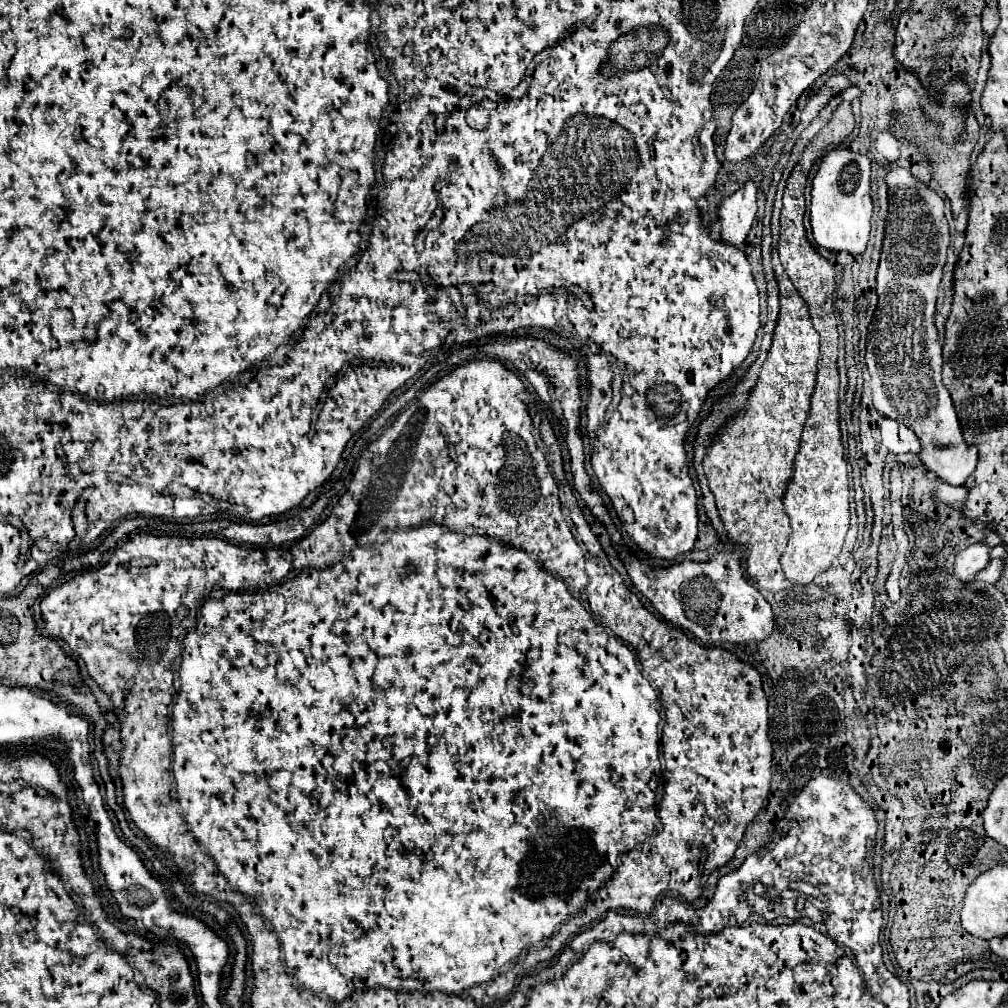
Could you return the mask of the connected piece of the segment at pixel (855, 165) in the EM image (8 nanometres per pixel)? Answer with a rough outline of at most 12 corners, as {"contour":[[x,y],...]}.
{"contour":[[831,149],[811,181],[813,239],[863,253],[871,159]]}

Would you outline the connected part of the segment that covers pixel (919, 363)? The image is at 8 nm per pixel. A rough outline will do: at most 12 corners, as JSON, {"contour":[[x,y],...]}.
{"contour":[[887,173],[873,405],[949,485],[977,467],[941,383],[943,199]]}

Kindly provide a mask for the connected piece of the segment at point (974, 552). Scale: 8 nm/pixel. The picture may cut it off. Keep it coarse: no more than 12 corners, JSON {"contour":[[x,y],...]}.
{"contour":[[983,541],[959,551],[955,577],[973,581],[991,561],[991,547]]}

